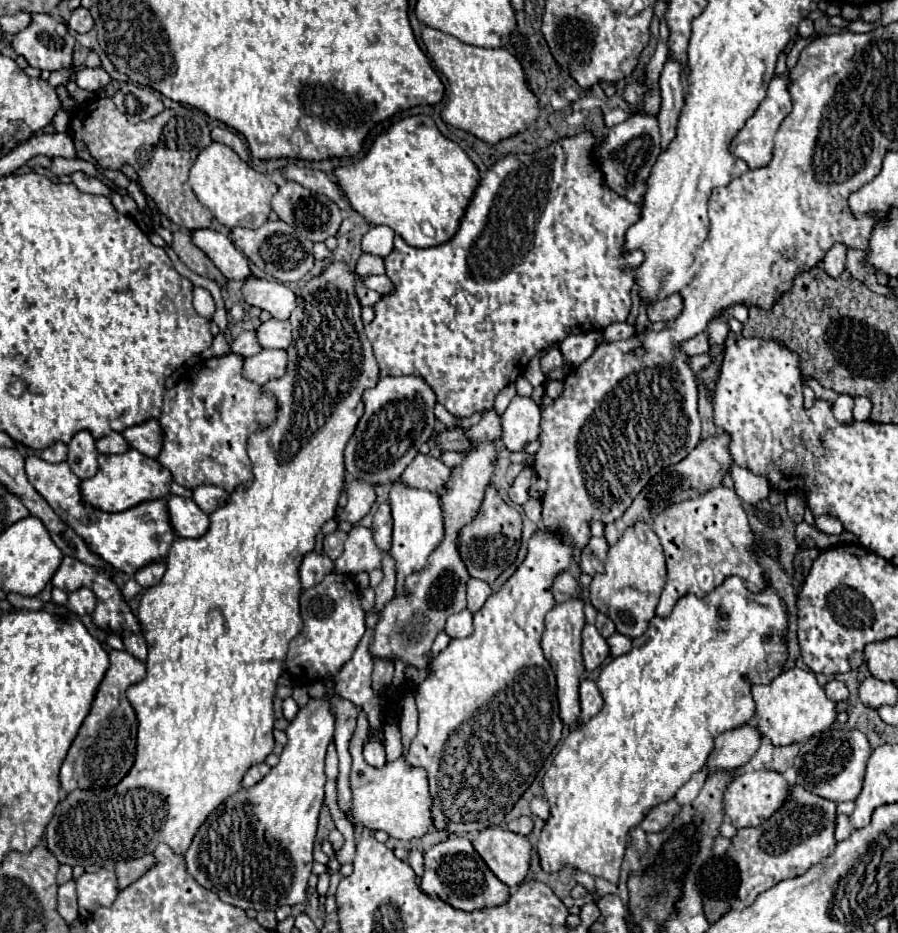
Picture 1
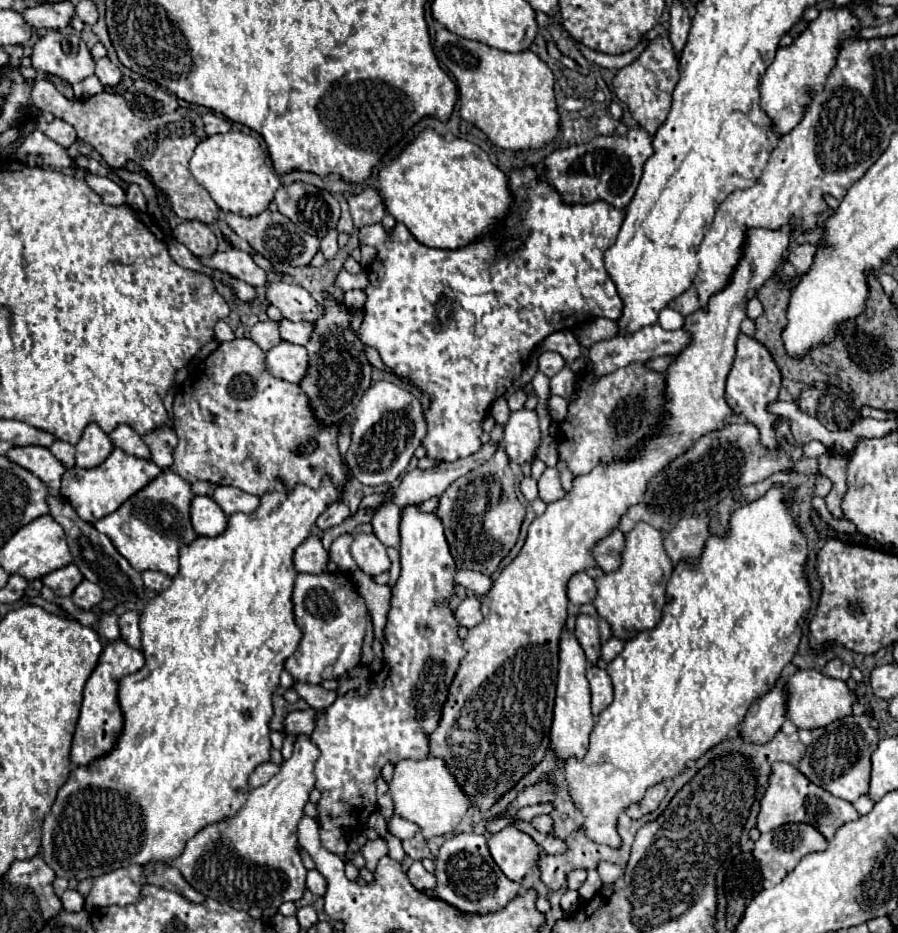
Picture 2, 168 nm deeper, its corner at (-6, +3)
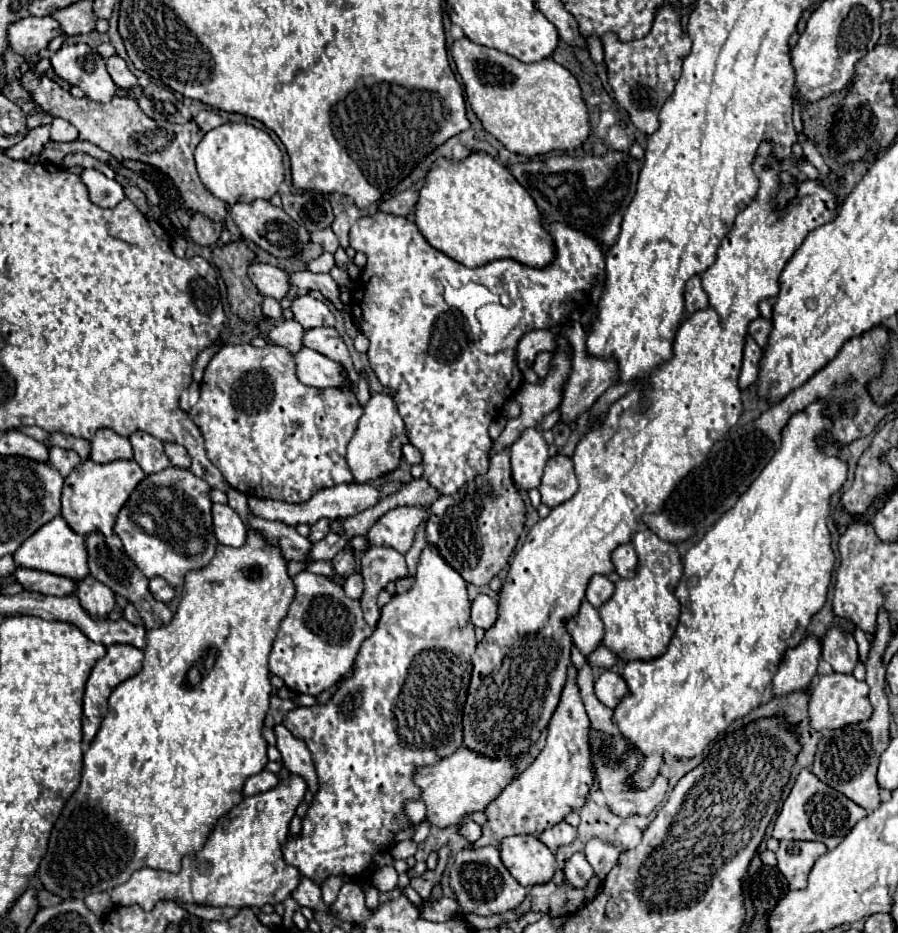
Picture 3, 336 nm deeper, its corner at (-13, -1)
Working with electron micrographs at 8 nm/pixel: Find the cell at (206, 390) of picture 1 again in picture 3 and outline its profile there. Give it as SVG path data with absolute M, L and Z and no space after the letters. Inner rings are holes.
M248 343L224 345L210 359L204 371L200 399L190 409L190 415L204 435L208 459L234 489L250 497L304 503L320 489L354 481L346 463L346 445L356 431L362 411L352 389L316 389L300 383L294 355L288 349L272 343L264 347Z

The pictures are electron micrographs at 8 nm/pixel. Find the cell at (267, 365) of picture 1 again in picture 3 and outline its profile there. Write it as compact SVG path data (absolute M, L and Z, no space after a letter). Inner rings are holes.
M302 349L294 355L296 361L296 375L304 385L310 387L342 387L346 383L342 365L324 357L318 351Z

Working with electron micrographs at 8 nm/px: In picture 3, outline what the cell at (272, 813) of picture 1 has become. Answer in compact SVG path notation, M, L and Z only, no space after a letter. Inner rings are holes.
M290 775L268 793L244 797L212 827L204 847L192 861L182 863L182 871L168 873L144 867L126 883L112 889L112 901L116 905L138 903L144 911L152 911L158 901L212 907L262 907L266 903L282 903L300 881L298 869L284 863L280 845L288 837L288 823L304 799L304 793L306 781L298 775Z

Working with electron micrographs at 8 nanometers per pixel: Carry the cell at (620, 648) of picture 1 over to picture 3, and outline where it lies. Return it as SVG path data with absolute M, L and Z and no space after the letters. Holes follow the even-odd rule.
M598 645L590 655L586 655L586 661L592 665L592 667L614 667L618 663L616 655L612 651L608 651L604 645Z

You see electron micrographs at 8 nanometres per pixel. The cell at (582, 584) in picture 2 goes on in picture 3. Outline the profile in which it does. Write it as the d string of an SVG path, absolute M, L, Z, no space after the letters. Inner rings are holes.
M596 575L596 577L592 577L592 581L588 585L586 599L598 609L612 597L612 593L614 593L614 583L604 575Z

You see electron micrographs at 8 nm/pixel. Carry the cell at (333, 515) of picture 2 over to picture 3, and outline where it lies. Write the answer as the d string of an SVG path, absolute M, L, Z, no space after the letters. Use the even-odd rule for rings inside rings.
M320 519L320 521L316 521L316 523L310 527L310 535L308 535L308 539L310 539L312 543L320 541L320 539L328 533L330 523L332 523L332 521L328 521L328 519Z

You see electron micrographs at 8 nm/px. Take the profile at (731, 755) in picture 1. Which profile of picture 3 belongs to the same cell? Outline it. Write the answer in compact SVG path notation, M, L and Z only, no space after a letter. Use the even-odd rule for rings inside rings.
M806 635L800 645L786 649L780 669L772 681L774 695L786 695L788 691L810 687L812 677L816 675L820 653L822 647L816 635Z

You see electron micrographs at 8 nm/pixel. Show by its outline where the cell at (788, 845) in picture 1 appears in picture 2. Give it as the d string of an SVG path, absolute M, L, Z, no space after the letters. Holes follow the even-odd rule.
M785 823L769 833L761 833L761 837L755 841L753 857L759 861L759 869L765 881L769 883L781 883L783 877L809 853L825 851L827 849L827 839L817 831L817 827L809 823Z

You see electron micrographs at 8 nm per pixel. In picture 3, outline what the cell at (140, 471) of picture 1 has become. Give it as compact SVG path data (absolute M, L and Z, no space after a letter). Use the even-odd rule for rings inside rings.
M92 459L82 461L66 479L62 487L62 517L70 529L78 535L90 535L94 531L104 537L112 535L116 515L126 503L134 487L144 479L144 471L136 461L112 461L112 463L94 463Z

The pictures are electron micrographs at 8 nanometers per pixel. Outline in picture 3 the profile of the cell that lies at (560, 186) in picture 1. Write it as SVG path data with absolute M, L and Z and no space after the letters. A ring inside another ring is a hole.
M390 213L362 217L350 229L350 247L366 255L366 267L352 291L352 317L370 341L368 359L372 371L386 389L392 389L392 399L408 429L408 441L422 453L422 477L442 495L456 493L462 485L488 471L488 453L492 449L488 427L500 415L506 399L524 383L516 365L518 339L534 329L550 329L552 325L566 323L568 315L582 305L582 293L586 293L584 303L588 301L594 277L598 275L604 281L604 251L598 241L564 223L546 223L546 229L554 237L556 259L544 269L530 269L512 259L498 259L474 269L464 267L434 249L414 221ZM468 281L482 283L500 297L498 303L486 303L476 309L474 317L480 325L478 339L472 339L472 329L466 325L460 309L444 303L446 283L450 287L462 287Z

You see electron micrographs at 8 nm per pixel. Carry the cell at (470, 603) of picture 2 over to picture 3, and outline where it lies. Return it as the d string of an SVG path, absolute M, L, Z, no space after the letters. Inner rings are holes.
M478 595L472 601L472 623L482 629L490 629L498 617L498 603L488 595Z

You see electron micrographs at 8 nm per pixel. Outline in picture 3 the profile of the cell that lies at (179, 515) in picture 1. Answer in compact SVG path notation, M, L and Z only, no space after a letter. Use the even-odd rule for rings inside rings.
M214 503L212 517L214 517L214 533L222 545L242 547L246 543L248 527L232 507Z

